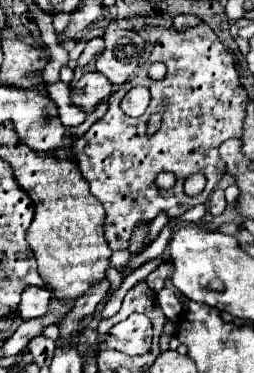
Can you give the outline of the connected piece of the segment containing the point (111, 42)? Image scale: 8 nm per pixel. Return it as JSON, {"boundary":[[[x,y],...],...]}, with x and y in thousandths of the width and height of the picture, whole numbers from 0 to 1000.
{"boundary":[[[449,56],[417,72],[409,137],[378,158],[378,190],[425,206],[433,223],[480,228],[535,201],[543,174],[567,147],[567,105],[543,83],[496,83],[457,72]]]}

